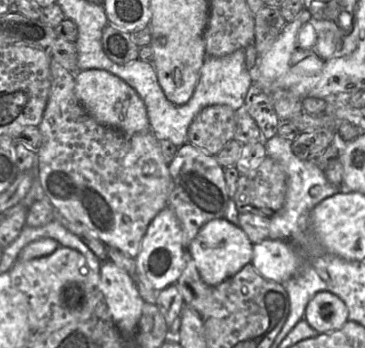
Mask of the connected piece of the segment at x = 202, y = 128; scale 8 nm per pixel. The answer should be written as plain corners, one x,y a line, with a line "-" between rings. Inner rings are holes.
210,105
203,108
192,120
188,132
188,142
216,156
234,139
236,132
236,110
228,105

